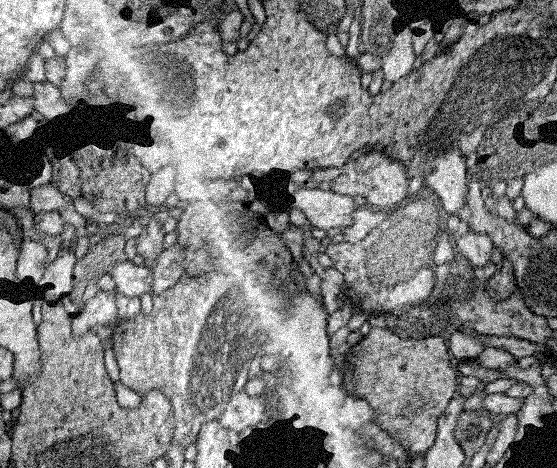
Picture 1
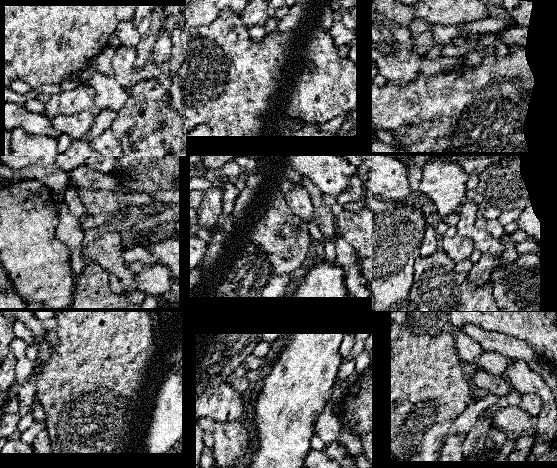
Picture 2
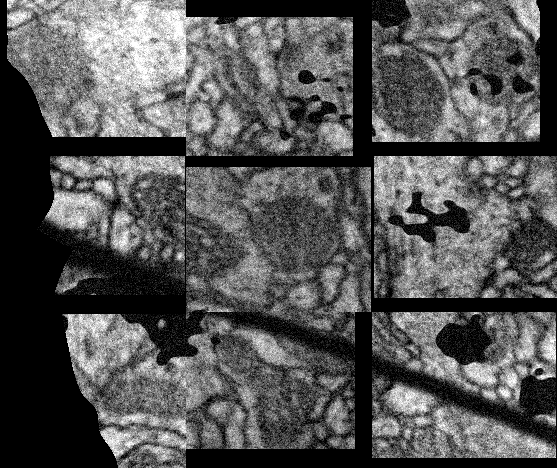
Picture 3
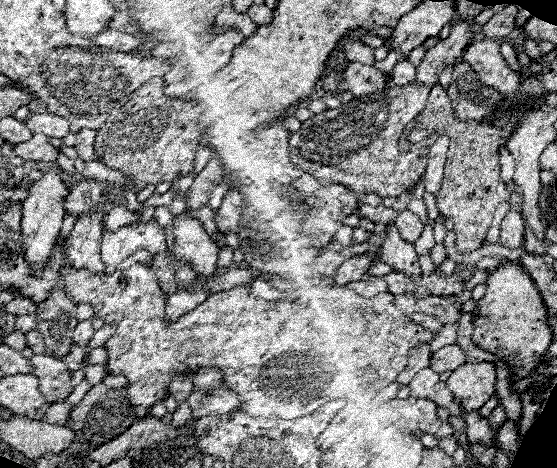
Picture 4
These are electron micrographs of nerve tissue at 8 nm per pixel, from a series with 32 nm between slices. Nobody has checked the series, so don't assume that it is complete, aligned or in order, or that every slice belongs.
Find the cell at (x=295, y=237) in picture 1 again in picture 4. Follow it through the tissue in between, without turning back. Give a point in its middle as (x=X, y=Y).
(x=226, y=217)

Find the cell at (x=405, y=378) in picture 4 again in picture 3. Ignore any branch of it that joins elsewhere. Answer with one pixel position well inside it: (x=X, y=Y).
(x=313, y=24)

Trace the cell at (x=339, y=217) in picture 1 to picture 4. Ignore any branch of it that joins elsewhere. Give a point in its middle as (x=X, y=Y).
(x=190, y=240)

